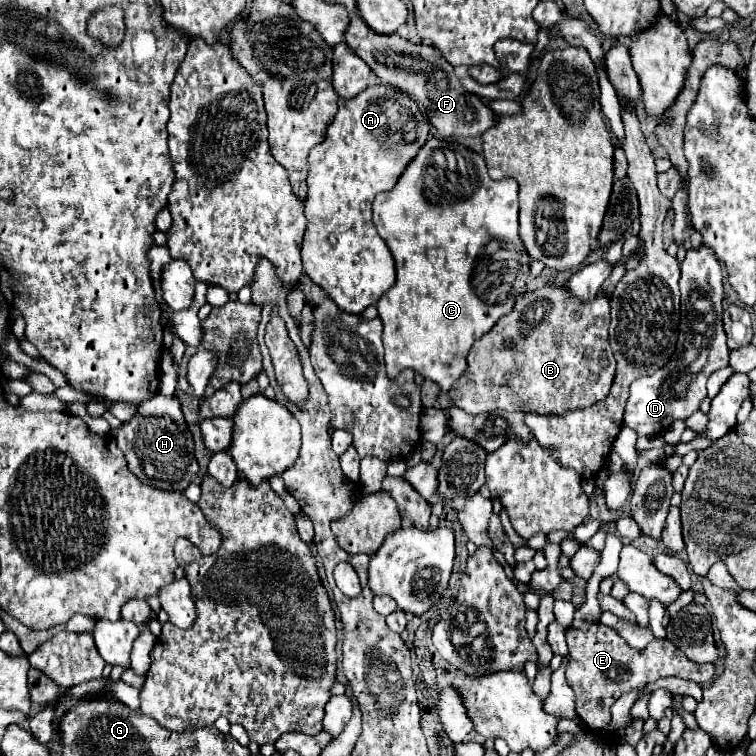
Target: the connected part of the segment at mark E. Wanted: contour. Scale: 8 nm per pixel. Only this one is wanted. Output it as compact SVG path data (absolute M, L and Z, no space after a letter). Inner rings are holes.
M593 623L587 633L571 629L567 633L571 663L565 671L565 679L569 687L575 691L575 711L581 717L585 729L589 731L605 731L611 723L609 707L627 691L635 687L645 687L661 677L683 677L691 679L699 685L705 685L713 679L715 667L713 665L697 665L689 661L685 655L677 655L677 647L671 641L651 641L645 651L631 649L613 629L605 627L603 623ZM603 699L603 707L597 707L597 701Z

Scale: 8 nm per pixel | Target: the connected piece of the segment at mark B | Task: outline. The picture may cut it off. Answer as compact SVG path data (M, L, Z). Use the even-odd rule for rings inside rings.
M551 285L525 293L509 315L475 341L467 369L449 389L449 399L471 415L495 409L561 415L565 409L593 405L607 397L615 373L607 329L609 297L601 293L589 305L569 301L565 289Z

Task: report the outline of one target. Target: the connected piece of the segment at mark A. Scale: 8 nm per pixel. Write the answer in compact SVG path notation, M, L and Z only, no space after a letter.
M373 85L349 101L339 101L339 111L327 127L325 141L313 147L307 155L309 195L305 201L307 231L301 247L303 269L311 281L315 281L347 313L363 313L395 283L395 261L389 247L375 231L371 221L371 203L377 193L395 187L409 161L413 161L425 145L427 135L429 121L409 95L389 85Z

